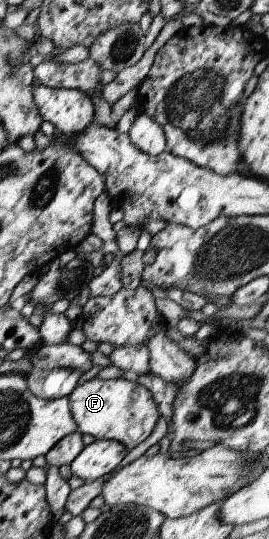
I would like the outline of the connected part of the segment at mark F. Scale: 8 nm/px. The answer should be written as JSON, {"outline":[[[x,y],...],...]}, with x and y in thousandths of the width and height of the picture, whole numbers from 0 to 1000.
{"outline":[[[346,701],[279,718],[249,738],[294,803],[331,805],[353,816],[398,814],[450,822],[472,837],[561,805],[595,774],[561,729],[506,707],[450,701],[375,707]]]}

